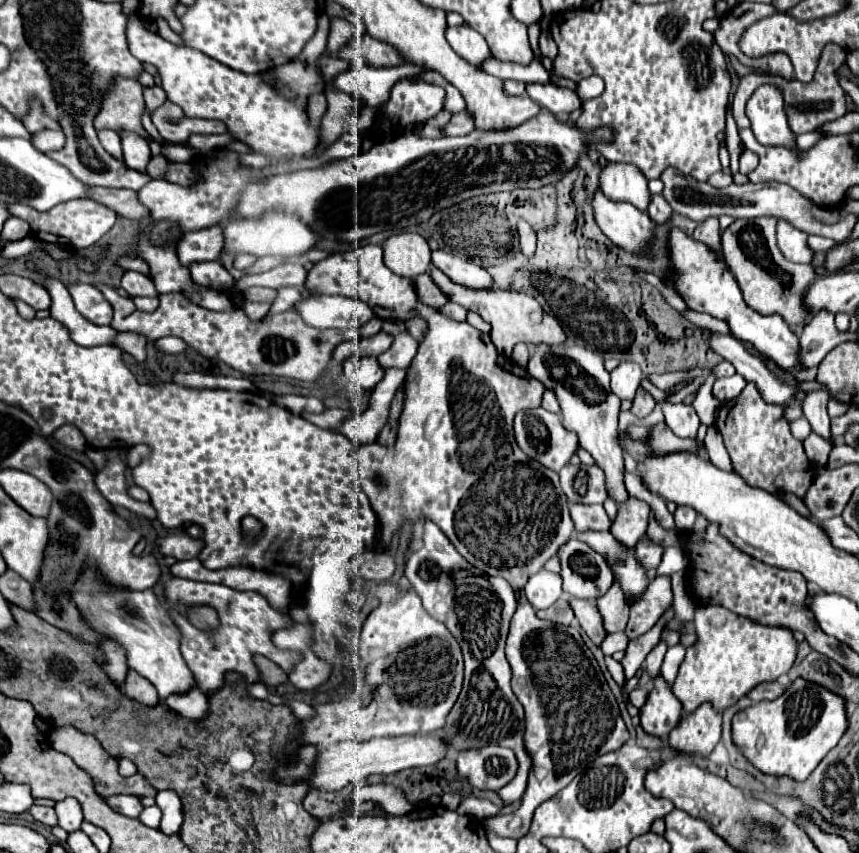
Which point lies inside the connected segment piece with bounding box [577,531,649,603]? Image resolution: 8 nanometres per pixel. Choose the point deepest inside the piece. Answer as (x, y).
(632, 576)

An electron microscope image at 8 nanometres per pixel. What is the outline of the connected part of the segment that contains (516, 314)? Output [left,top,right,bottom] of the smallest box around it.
[431,269,565,357]

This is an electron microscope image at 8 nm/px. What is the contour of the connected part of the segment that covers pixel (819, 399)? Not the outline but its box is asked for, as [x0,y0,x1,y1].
[801,389,831,439]

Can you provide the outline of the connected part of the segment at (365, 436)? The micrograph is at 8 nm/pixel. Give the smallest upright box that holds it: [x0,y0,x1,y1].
[351,369,405,445]

